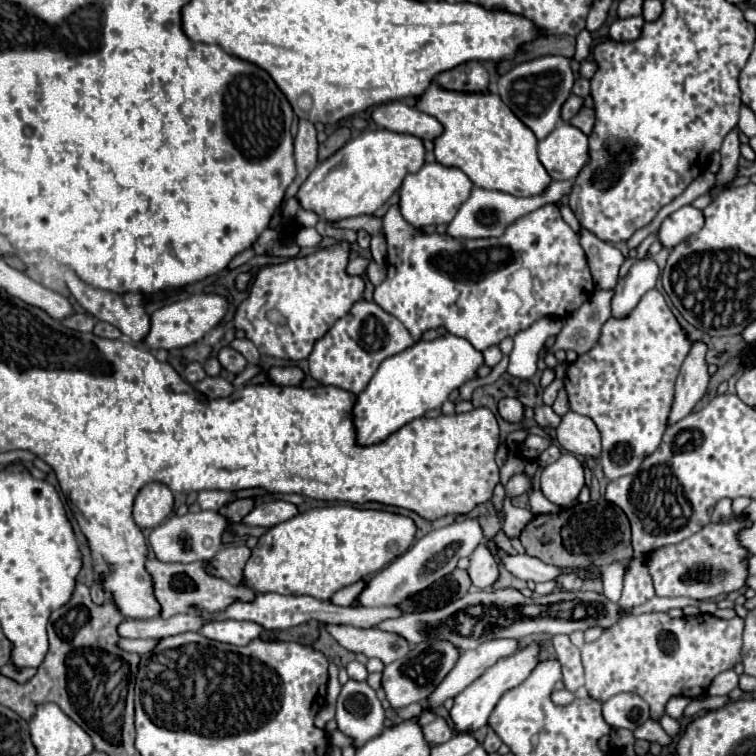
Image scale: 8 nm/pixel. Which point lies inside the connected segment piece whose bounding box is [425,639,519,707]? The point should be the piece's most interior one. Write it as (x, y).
(471, 664)

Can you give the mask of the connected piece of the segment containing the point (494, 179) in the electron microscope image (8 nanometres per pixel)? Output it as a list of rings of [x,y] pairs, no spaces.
[[[431,83],[429,89],[425,91],[425,95],[419,99],[417,107],[421,111],[437,117],[445,129],[443,135],[439,139],[435,139],[437,161],[445,167],[461,169],[475,187],[503,191],[503,193],[517,195],[517,197],[529,197],[529,195],[537,195],[541,191],[545,191],[545,187],[553,181],[549,177],[547,169],[537,159],[537,143],[539,143],[537,137],[533,135],[533,131],[529,131],[529,127],[525,127],[513,115],[513,111],[509,111],[509,107],[505,107],[505,103],[501,103],[499,95],[493,95],[489,91],[485,95],[453,95],[453,91],[441,91],[441,87],[437,87],[437,83]]]

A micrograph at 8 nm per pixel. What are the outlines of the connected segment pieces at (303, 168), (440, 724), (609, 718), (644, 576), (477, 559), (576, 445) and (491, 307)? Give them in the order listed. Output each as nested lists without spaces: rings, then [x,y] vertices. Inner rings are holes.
[[[299,119],[299,131],[295,135],[295,161],[297,161],[297,177],[293,185],[285,192],[282,209],[286,201],[297,194],[297,189],[301,183],[309,177],[309,173],[317,165],[317,137],[315,137],[315,127],[307,119]]]
[[[437,717],[435,721],[431,721],[429,725],[423,727],[423,737],[429,745],[439,745],[439,743],[449,741],[453,737],[453,731],[443,717]]]
[[[619,693],[603,703],[603,717],[611,727],[635,731],[649,719],[649,705],[635,693]]]
[[[633,557],[625,573],[625,587],[619,605],[623,609],[629,609],[629,607],[643,605],[651,597],[655,597],[655,591],[653,591],[653,581],[649,579],[649,571],[645,563],[641,563],[641,557],[639,559]]]
[[[479,543],[475,547],[475,551],[469,555],[469,569],[467,571],[469,571],[473,585],[479,589],[495,585],[495,581],[499,577],[499,567],[497,567],[497,563],[485,543]]]
[[[569,411],[559,427],[557,427],[557,441],[561,447],[575,455],[585,457],[599,457],[601,455],[601,437],[597,425],[579,413]]]
[[[393,205],[383,217],[383,233],[387,237],[387,279],[375,287],[375,303],[397,317],[411,333],[415,341],[421,341],[423,333],[429,329],[445,327],[451,335],[467,339],[477,351],[485,351],[493,345],[499,345],[505,337],[515,337],[519,331],[531,327],[541,317],[567,317],[577,311],[595,291],[595,283],[589,271],[585,251],[573,233],[573,229],[561,219],[559,207],[549,205],[541,207],[525,219],[507,227],[501,237],[491,239],[449,239],[445,235],[423,235],[413,225],[401,219],[397,205]],[[529,269],[533,275],[533,293],[537,305],[527,313],[519,315],[519,299],[513,291],[507,291],[505,285],[509,277],[519,271]]]

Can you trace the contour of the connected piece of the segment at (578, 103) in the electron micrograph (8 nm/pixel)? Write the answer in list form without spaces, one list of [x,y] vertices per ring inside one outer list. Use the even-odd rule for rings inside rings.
[[[569,95],[569,99],[565,101],[565,105],[561,109],[561,119],[563,121],[569,121],[571,117],[575,117],[579,113],[581,107],[583,107],[583,99],[577,97],[577,95]]]

